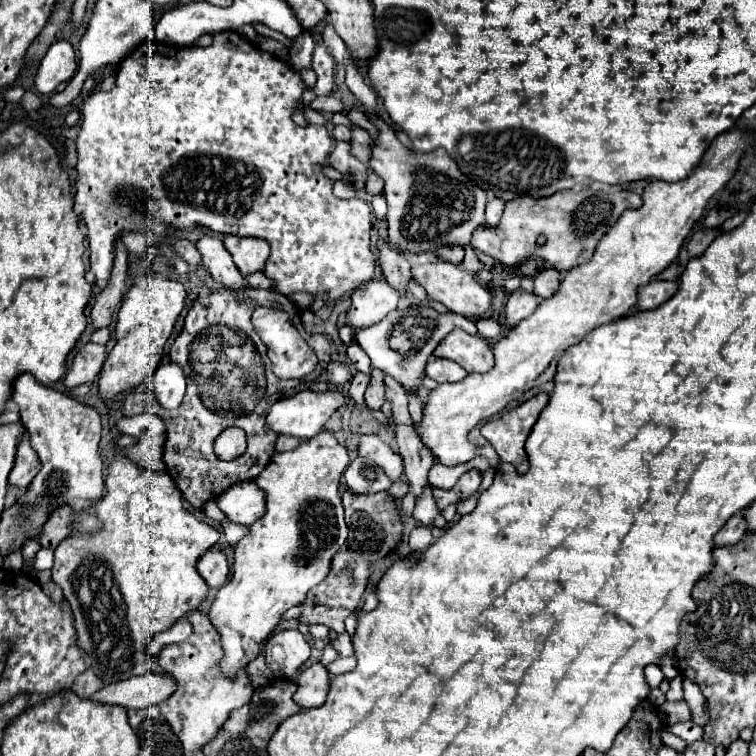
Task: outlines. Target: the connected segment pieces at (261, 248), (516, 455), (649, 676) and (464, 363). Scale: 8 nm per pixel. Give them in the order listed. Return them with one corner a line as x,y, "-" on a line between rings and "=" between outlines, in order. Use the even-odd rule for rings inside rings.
224,236
224,246
232,254
238,270
248,276
264,270
264,264
270,254
270,246
264,240
248,240
240,236
=
540,392
524,404
492,418
482,426
482,436
494,446
502,462
512,464
518,472
528,470
528,456
524,452
524,442
538,420
542,408
548,404
548,394
=
646,666
646,670
644,670
644,674
646,674
646,680
648,680
648,684
652,686
652,688
658,688
660,684
662,684
662,680
664,680
664,674
662,674
662,670
658,668
658,666
=
454,328
450,336
446,336
438,348
434,350
438,358
450,358
458,362
468,374
472,372
488,372
494,366
492,348
482,336
472,336
462,328

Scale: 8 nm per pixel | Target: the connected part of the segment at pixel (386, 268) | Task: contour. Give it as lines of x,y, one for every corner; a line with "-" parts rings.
378,242
378,266
390,286
396,286
404,296
406,284
410,280
410,264
404,254
386,242

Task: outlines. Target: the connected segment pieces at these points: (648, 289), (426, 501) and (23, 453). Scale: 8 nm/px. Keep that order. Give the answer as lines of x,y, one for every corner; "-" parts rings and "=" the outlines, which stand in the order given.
654,280
646,286
642,286
638,298
638,308
640,310
652,310
670,300
678,292
678,282
668,282
668,280
=
430,486
424,488
424,492
418,496
418,502
416,502
416,508
414,508
414,520
418,520
420,524
424,526
432,526
432,520
440,514
438,506
434,504
434,496
432,496
432,490
=
24,436
24,438
20,440
18,456
16,456
16,462
14,462
14,468
12,468
12,472
10,472
8,482
10,482
12,486
18,486
18,488
28,488
28,484
34,480
34,476
36,476
38,472
40,472
40,458
38,458
38,454
32,450
28,436

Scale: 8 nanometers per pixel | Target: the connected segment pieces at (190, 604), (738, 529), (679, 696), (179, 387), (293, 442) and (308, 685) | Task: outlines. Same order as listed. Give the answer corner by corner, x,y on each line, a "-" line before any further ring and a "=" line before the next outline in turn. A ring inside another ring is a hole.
114,456
108,468
108,476
106,476
106,494
100,498
100,502
94,506
96,516
104,522
102,532
94,534
94,536
84,536
84,534
72,534
68,540
64,540
56,550
54,550
54,566
52,566
52,580
62,588
66,602
72,608
72,616
74,616
74,624
76,624
76,634
78,634
78,648
82,648
86,652
86,656
90,658
88,666
94,670
94,674
104,682
104,684
114,684
114,682
122,682
134,676
144,676
150,670
150,658
148,658
148,644
150,640
158,634
164,632
168,628
174,626
174,622
178,618
182,618
184,614
188,614
190,610
196,610
202,600
208,594
208,586
204,582
204,578
198,574
196,570
196,562
198,558
210,550
214,544
218,544
220,540
220,532
204,522
200,522
194,514
190,514
184,506
182,506
182,494
178,492
174,480
170,480
168,472
144,472
142,468
138,468
134,462
124,460
124,456
=
736,512
726,524
724,528
716,534
716,546
730,546
736,544
744,534
746,534
746,516
744,512
=
676,676
676,678
670,682
670,690
666,692
666,700
672,700
672,702
684,700
684,692
682,692
682,678
680,678
680,676
=
162,364
160,368
156,368
156,372
152,374
154,386
156,386
156,396
158,402
164,408
178,408
186,390
186,376
182,372
182,368
178,364
=
280,434
280,436
278,436
278,440
276,440
276,452
294,450
298,444
300,444
300,440
298,440
298,438
294,438
294,436
286,436
286,434
=
312,664
304,672
300,672
300,676
296,680
298,690
292,696
294,702
302,710
320,708
328,694
328,680
330,680
328,670
322,664

